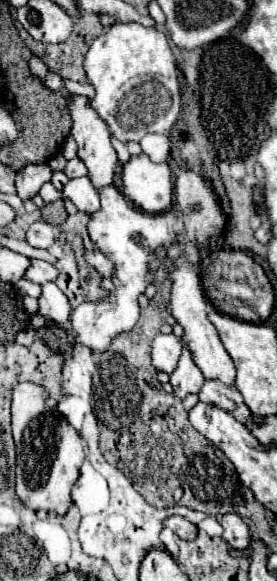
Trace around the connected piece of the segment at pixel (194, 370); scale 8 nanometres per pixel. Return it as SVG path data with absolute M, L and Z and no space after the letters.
M185 348L179 360L179 366L171 374L171 386L173 394L183 400L187 394L199 394L205 384L205 378L201 376L201 370L193 364L193 358L189 356L189 350Z

